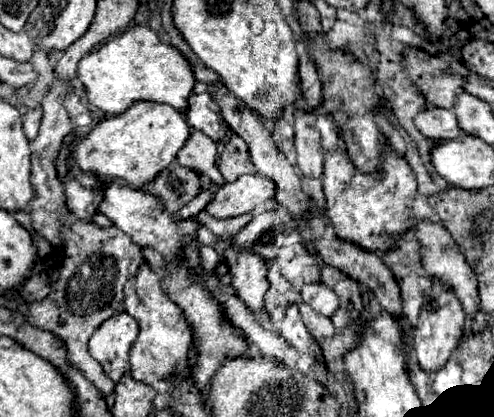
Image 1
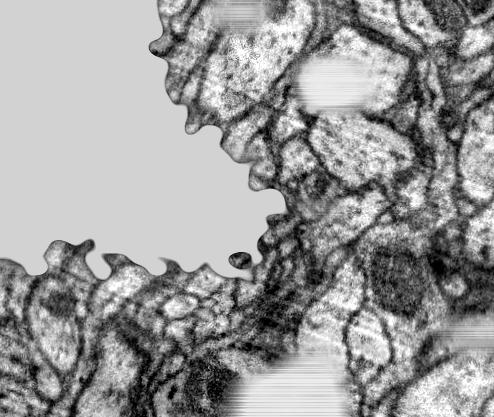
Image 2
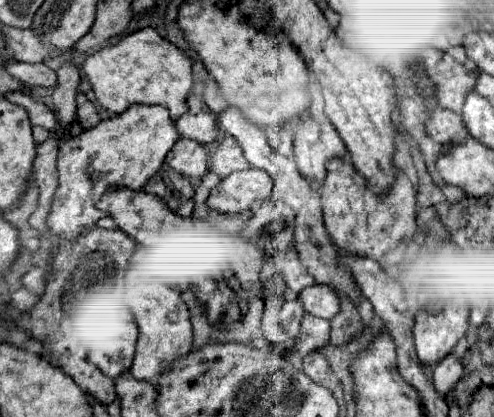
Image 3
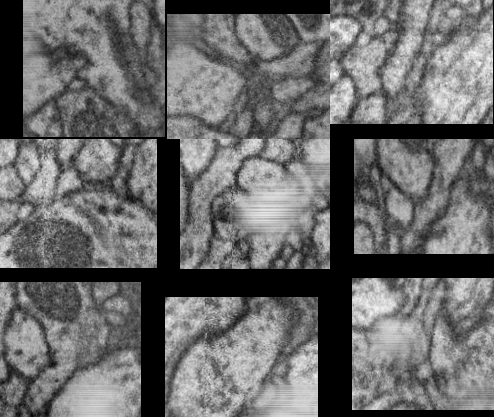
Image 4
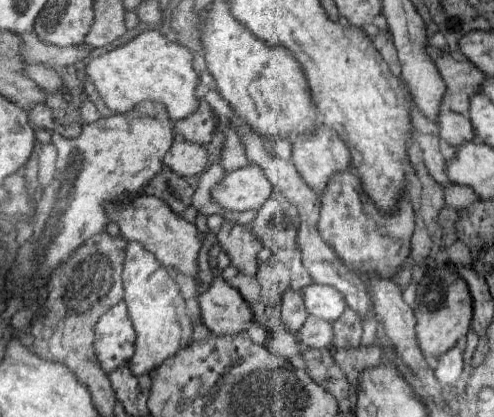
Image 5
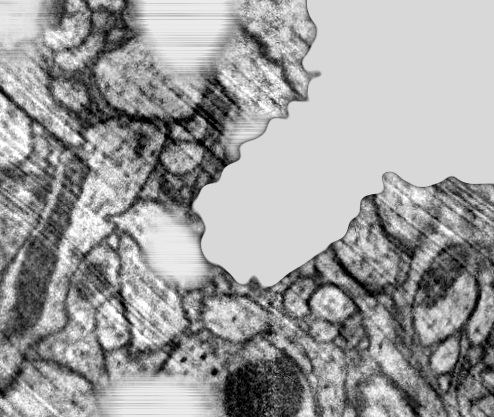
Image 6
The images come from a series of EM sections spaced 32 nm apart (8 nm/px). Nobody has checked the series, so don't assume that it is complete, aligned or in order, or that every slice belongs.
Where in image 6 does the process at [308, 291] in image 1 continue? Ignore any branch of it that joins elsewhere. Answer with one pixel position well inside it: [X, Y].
[328, 303]

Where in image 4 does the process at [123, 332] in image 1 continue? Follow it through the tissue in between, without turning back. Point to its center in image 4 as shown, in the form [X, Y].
[26, 352]

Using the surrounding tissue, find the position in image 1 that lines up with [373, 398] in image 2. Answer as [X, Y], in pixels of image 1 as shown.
[102, 390]

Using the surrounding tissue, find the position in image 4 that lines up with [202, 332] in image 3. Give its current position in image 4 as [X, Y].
[118, 182]

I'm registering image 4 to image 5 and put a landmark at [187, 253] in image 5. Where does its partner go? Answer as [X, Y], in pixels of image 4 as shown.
[321, 243]

